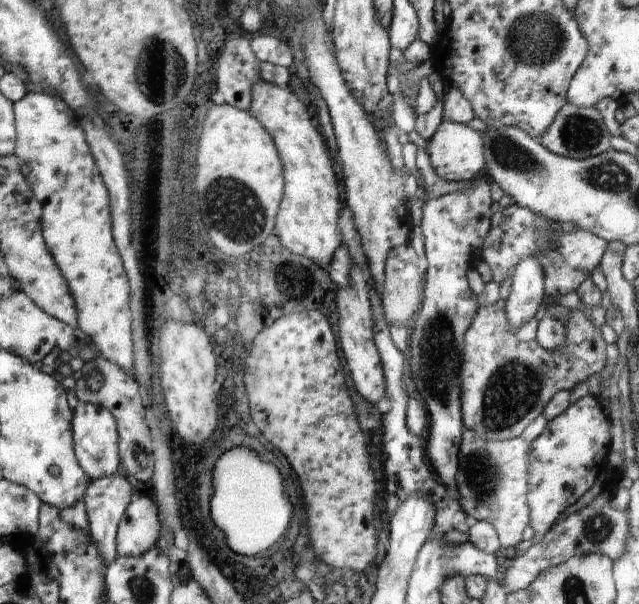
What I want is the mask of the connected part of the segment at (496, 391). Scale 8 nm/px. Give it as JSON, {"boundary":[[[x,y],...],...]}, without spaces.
{"boundary":[[[479,305],[465,333],[462,372],[463,424],[485,440],[509,440],[543,414],[551,398],[567,394],[607,365],[601,328],[591,323],[583,310],[569,310],[563,319],[565,342],[561,348],[545,350],[534,341],[521,341],[509,328],[505,308]]]}

